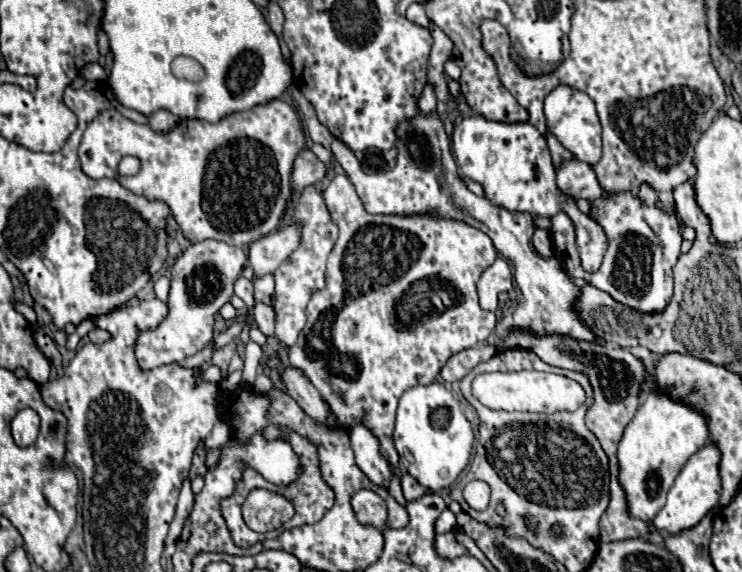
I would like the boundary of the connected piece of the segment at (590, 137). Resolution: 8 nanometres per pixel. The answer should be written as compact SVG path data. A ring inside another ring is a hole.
M564 86L552 90L548 100L544 100L544 114L548 132L552 132L574 156L580 156L586 164L596 164L600 160L600 122L596 120L596 106L588 96L584 96L584 92Z

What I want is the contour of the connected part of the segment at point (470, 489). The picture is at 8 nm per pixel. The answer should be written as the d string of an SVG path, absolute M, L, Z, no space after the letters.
M474 480L472 484L464 486L464 498L474 510L484 510L490 500L490 486L480 480Z

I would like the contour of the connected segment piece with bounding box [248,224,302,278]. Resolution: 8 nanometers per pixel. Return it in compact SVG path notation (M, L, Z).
M288 224L250 244L248 262L258 278L274 272L300 246L300 230L300 224Z

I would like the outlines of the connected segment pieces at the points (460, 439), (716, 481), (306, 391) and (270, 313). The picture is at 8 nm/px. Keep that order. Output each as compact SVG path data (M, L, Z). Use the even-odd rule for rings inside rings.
M440 382L416 386L402 394L396 416L394 446L400 454L400 464L424 488L434 492L450 488L458 474L466 468L472 444L474 432L470 422L462 414L458 400Z
M706 442L680 470L674 486L668 492L666 506L652 520L660 532L680 532L680 528L696 526L716 504L722 492L720 486L720 450L716 442Z
M288 366L280 372L280 380L286 386L286 392L312 416L316 422L324 422L324 416L328 414L328 408L320 396L320 392L312 386L312 382L302 374L302 370Z
M256 302L254 304L254 320L264 334L268 334L268 336L274 334L274 310L272 310L272 306L266 306L264 302Z

